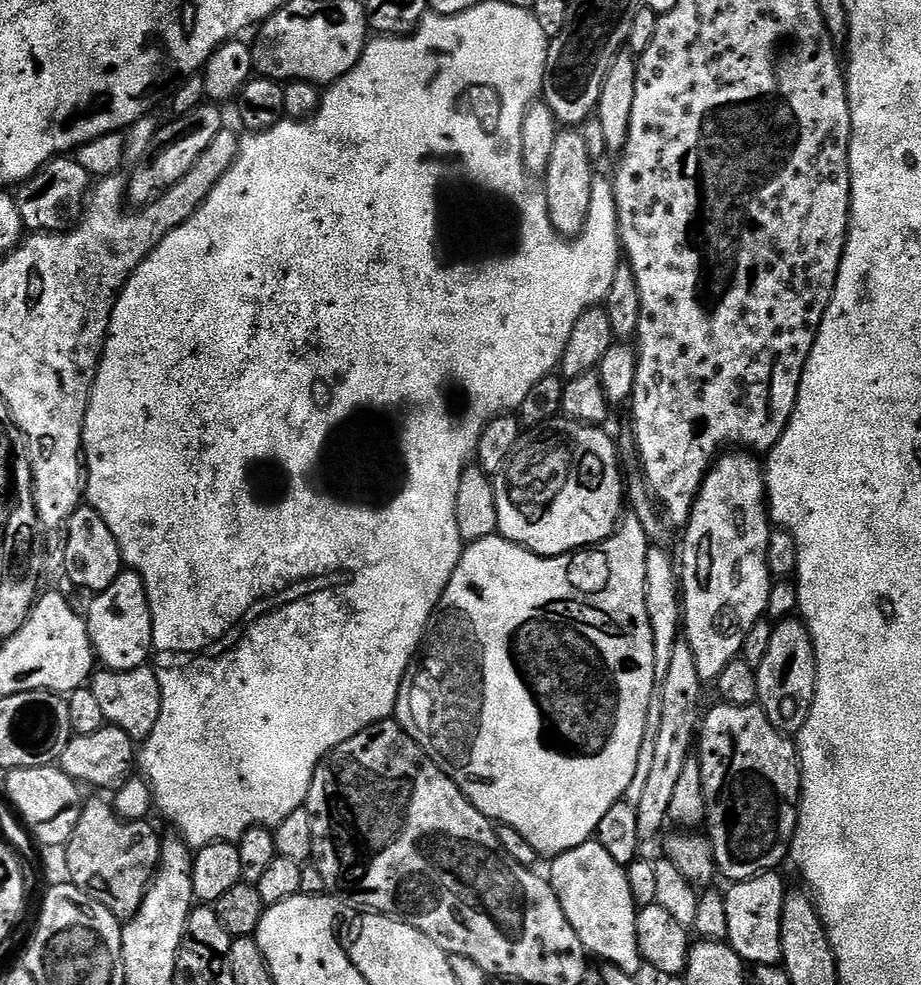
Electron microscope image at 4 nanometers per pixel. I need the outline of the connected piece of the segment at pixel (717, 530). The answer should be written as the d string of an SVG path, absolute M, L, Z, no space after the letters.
M728 450L723 453L708 469L706 478L702 482L700 492L696 495L696 501L692 503L692 513L686 527L683 529L684 545L680 548L680 560L678 558L678 579L682 593L682 636L690 646L694 654L694 662L698 668L701 681L714 682L730 662L740 656L742 646L746 642L746 634L750 634L750 626L758 622L767 613L770 590L774 583L773 577L769 575L766 564L766 548L768 534L770 531L770 517L766 507L766 493L764 491L764 469L761 461L755 455L744 450Z

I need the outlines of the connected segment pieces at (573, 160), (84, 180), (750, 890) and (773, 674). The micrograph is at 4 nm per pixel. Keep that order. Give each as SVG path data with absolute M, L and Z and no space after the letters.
M560 130L554 138L554 151L550 154L550 166L542 177L542 191L554 230L565 238L575 238L586 226L590 214L590 194L594 179L594 161L586 154L586 142L582 142L579 130Z
M67 155L56 157L55 160L48 161L44 167L40 168L33 176L24 181L15 189L16 205L18 214L22 214L22 222L29 233L38 232L66 232L69 228L76 227L80 223L80 217L84 215L84 206L90 191L90 177L82 166L78 166L75 158Z
M779 871L762 872L758 876L751 876L748 880L737 880L731 885L729 891L723 893L726 906L726 942L735 950L745 965L780 964L784 959L782 954L782 906L786 895L784 880Z
M785 618L772 624L766 654L756 668L758 707L778 731L799 734L812 709L816 693L816 651L808 625L800 618Z

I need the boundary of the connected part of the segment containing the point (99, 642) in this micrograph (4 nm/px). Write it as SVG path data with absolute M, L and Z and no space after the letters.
M121 570L118 578L106 586L106 590L91 597L92 605L86 611L88 637L97 661L100 660L110 672L143 668L149 663L148 655L153 655L152 615L146 598L146 586L137 572Z

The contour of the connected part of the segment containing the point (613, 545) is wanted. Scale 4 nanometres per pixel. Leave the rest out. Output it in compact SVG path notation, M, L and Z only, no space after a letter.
M628 514L621 519L617 529L612 535L608 536L600 544L594 544L591 548L581 548L566 556L540 556L536 552L532 552L522 545L514 543L512 540L499 534L487 536L481 540L471 541L461 551L460 560L456 564L454 574L450 578L450 582L446 586L446 590L442 594L442 598L438 602L438 606L432 612L432 617L428 620L428 631L424 634L424 640L420 644L420 649L416 651L416 655L412 657L412 666L404 680L400 684L398 690L398 698L396 699L396 711L394 719L404 729L413 736L415 740L422 746L422 750L431 760L442 770L457 786L462 790L462 794L468 799L478 811L488 820L496 824L505 824L506 826L514 826L514 830L518 830L518 834L522 834L522 838L526 838L526 842L530 842L530 846L534 846L534 850L540 853L544 858L555 858L562 853L571 850L574 847L580 847L583 843L591 841L596 834L598 822L602 822L602 814L606 814L606 810L610 810L610 806L614 806L618 801L625 799L628 787L632 783L635 785L638 780L638 773L642 768L642 756L640 760L640 751L645 751L646 740L644 744L644 735L649 735L650 724L648 728L648 715L654 712L654 697L658 692L658 665L656 662L656 651L654 650L654 630L650 626L650 614L646 614L646 558L650 541L646 530L642 530L642 522L638 522L638 518Z

